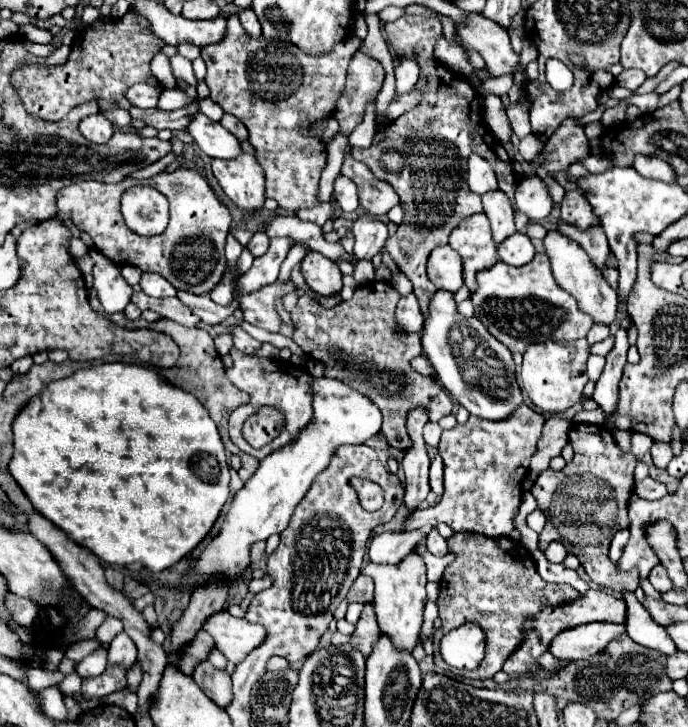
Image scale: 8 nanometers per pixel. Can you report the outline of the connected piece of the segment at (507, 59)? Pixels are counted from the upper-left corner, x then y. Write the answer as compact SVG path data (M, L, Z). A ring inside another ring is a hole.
M467 12L465 20L459 22L459 24L455 24L455 28L457 28L457 36L459 36L461 44L467 50L479 52L483 56L483 60L487 62L487 70L493 76L515 72L515 68L519 64L519 56L513 52L509 34L507 34L507 30L503 26L499 26L497 22L491 22L491 18L485 18L481 12Z

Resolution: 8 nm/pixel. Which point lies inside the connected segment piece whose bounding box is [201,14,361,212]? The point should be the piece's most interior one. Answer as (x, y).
(272, 88)

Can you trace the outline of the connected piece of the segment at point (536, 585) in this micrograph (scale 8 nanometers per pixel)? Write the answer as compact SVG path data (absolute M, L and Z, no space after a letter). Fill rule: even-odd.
M455 532L449 540L449 552L455 554L455 560L445 568L441 578L441 592L439 592L439 618L443 620L441 632L447 634L453 628L459 628L467 622L477 622L485 632L485 658L479 666L479 680L491 680L503 666L503 662L521 646L525 622L533 618L541 608L555 608L567 602L573 602L575 598L581 598L581 594L567 586L567 584L549 584L545 582L527 550L523 550L523 544L517 540L511 540L507 536L501 538L489 538L485 534L475 532Z

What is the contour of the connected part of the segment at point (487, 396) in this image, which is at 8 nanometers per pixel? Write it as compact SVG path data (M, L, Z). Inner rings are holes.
M437 290L437 294L433 296L421 344L425 356L437 372L437 380L455 398L455 402L463 406L471 416L501 422L507 420L507 416L511 416L523 404L523 396L515 380L515 362L511 352L495 336L491 336L475 316L461 318L457 314L457 306L453 302L451 292ZM453 328L459 328L461 332L461 340L457 342L451 342ZM463 346L471 346L471 350L463 352ZM475 346L481 346L481 360L473 356Z

